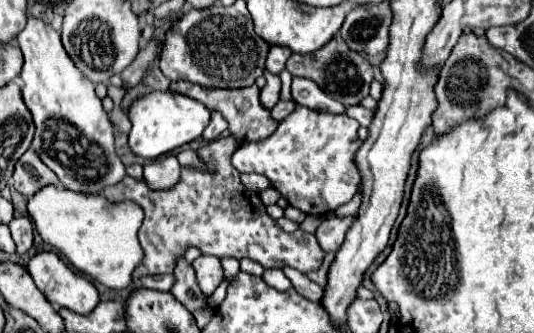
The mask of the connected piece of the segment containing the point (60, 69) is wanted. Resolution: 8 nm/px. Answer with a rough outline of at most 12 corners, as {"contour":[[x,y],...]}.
{"contour":[[18,33],[32,149],[66,189],[126,175],[94,83],[60,33]]}

